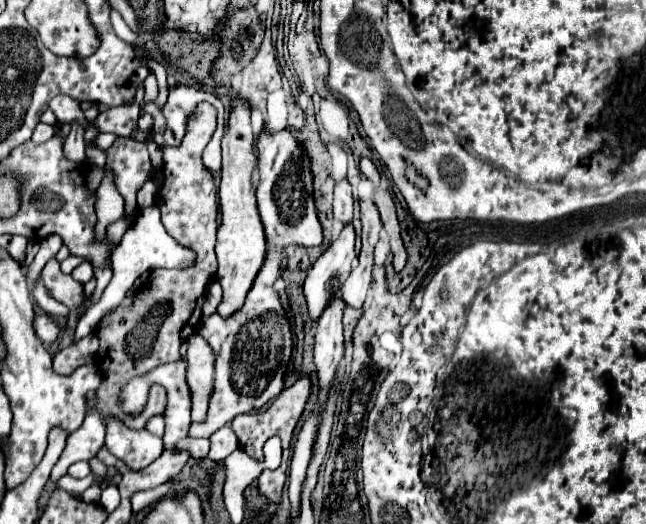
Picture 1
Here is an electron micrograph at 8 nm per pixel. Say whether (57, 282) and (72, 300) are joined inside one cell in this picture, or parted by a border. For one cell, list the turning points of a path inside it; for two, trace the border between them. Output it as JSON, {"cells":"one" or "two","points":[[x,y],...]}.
{"cells":"one","points":[[62,293]]}

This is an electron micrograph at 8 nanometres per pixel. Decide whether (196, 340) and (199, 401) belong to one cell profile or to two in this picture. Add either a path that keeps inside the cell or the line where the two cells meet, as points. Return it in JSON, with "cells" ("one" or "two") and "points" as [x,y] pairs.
{"cells":"one","points":[[199,371]]}

